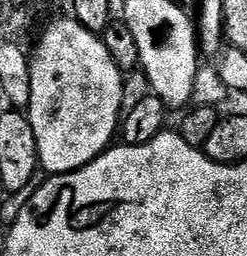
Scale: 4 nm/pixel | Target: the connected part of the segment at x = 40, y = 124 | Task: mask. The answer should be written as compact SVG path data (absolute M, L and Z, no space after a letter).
M75 19L56 21L40 37L36 50L30 53L30 101L26 110L30 127L34 127L34 139L38 139L40 169L45 174L72 173L89 165L105 149L113 144L112 136L118 133L122 120L120 108L125 74L120 73L114 59L106 49L101 38L91 33Z

